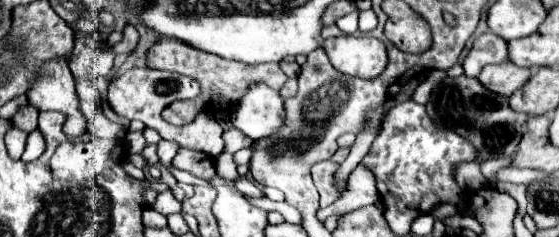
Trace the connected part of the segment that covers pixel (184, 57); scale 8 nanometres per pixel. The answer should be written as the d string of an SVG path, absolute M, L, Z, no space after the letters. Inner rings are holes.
M161 38L157 44L153 44L153 48L149 50L149 56L147 56L147 66L155 68L155 70L179 72L179 74L195 78L201 84L201 90L203 90L201 98L195 98L195 100L189 100L189 102L173 102L173 104L169 104L169 108L165 108L163 118L171 124L189 124L201 112L203 106L235 104L247 92L251 82L265 82L275 90L281 90L283 84L287 82L287 76L283 74L279 64L269 62L269 64L247 66L247 64L241 64L241 62L225 60L225 58L209 54L209 52L201 52L201 50L189 46L181 40L173 40L173 38Z

